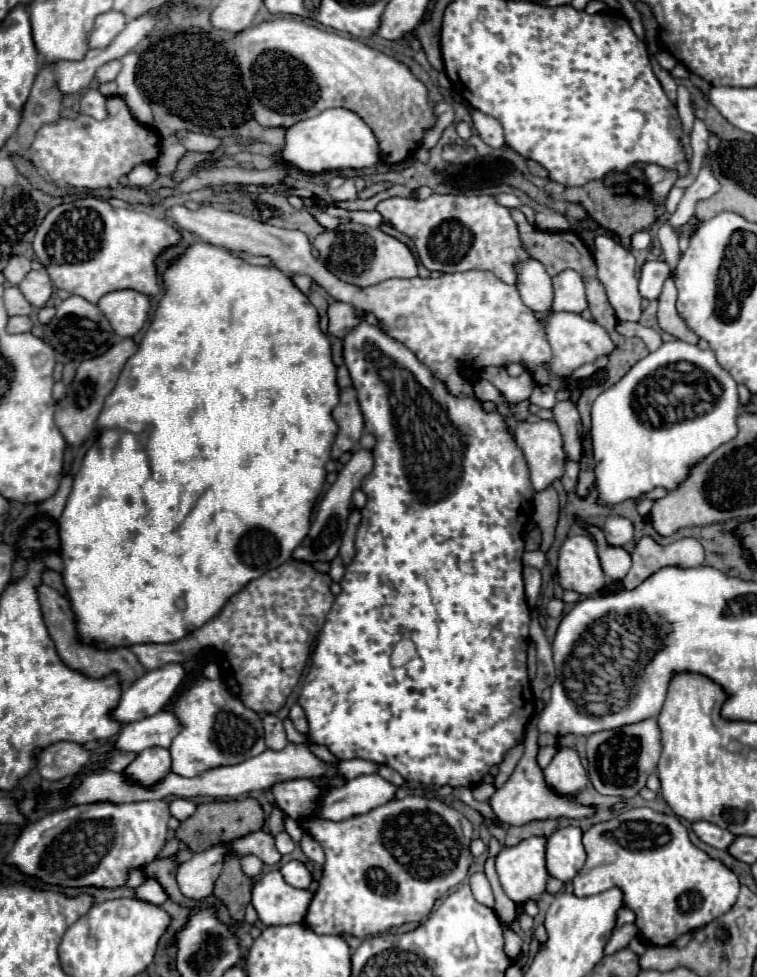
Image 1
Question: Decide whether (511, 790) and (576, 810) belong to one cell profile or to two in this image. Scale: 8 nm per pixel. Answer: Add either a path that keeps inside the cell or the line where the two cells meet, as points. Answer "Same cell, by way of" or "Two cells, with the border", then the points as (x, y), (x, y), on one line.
Same cell, by way of (512, 786)

